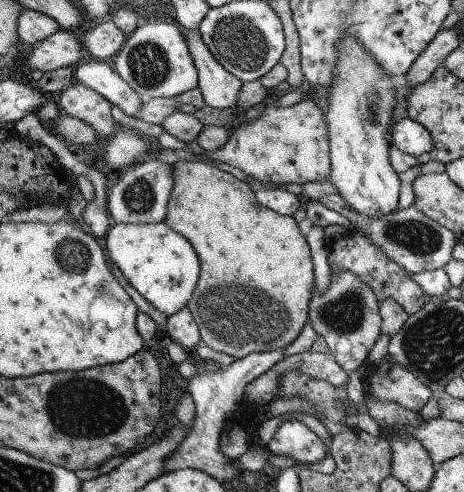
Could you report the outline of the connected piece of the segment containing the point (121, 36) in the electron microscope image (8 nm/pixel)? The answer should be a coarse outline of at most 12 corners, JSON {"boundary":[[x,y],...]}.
{"boundary":[[110,17],[81,42],[92,58],[107,60],[128,37]]}

